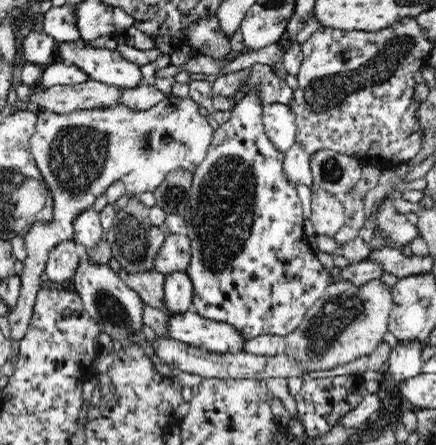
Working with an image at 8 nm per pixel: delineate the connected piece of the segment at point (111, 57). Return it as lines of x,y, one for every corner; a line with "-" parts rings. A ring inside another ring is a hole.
60,42
58,56
64,63
76,66
89,76
90,80
106,85
137,88
143,82
140,66
125,60
116,50
96,47
92,42

